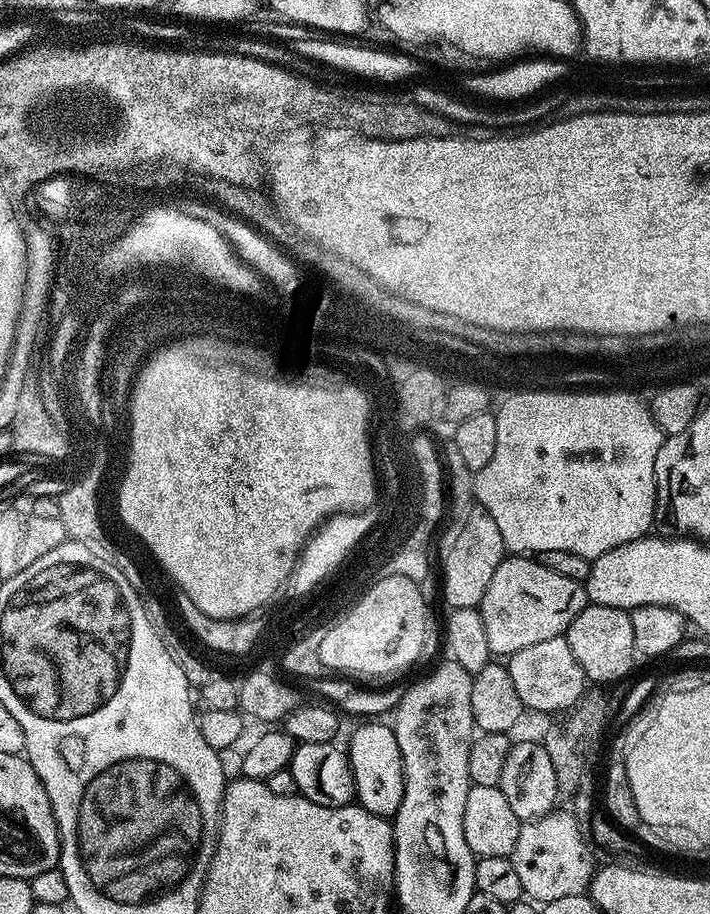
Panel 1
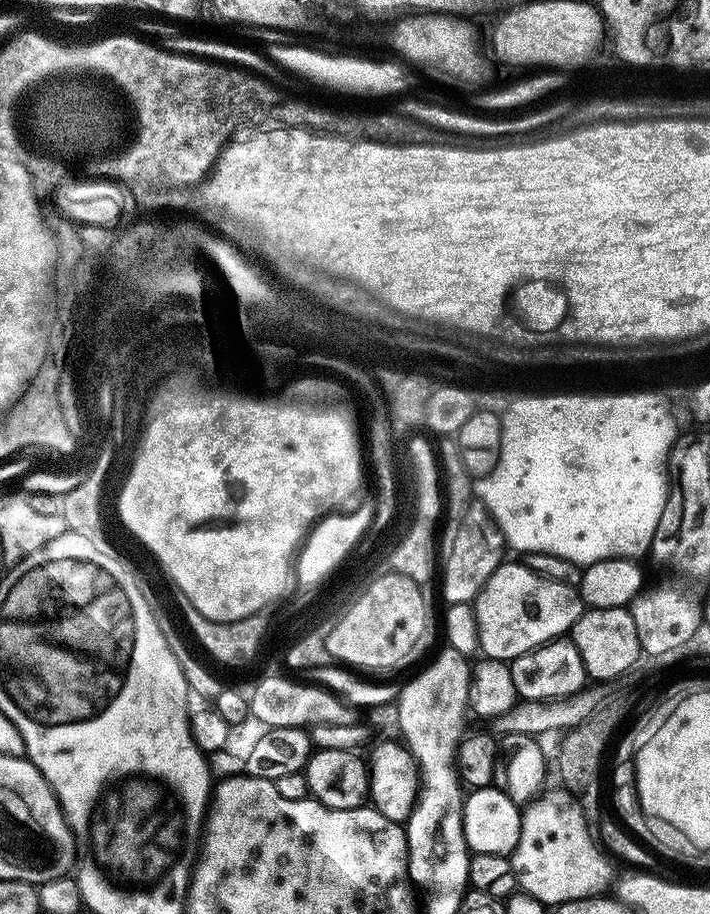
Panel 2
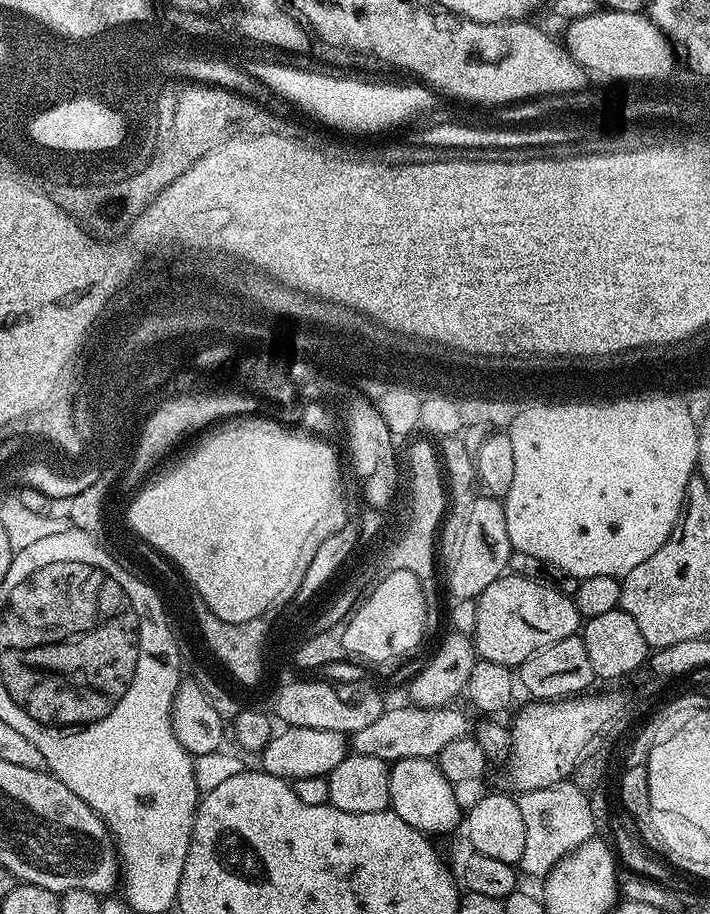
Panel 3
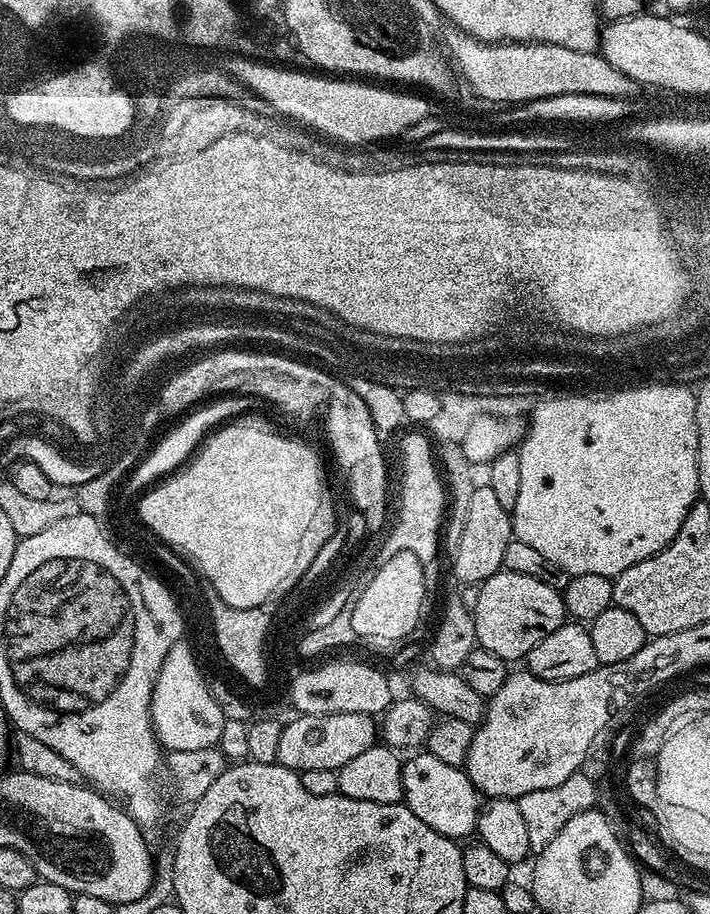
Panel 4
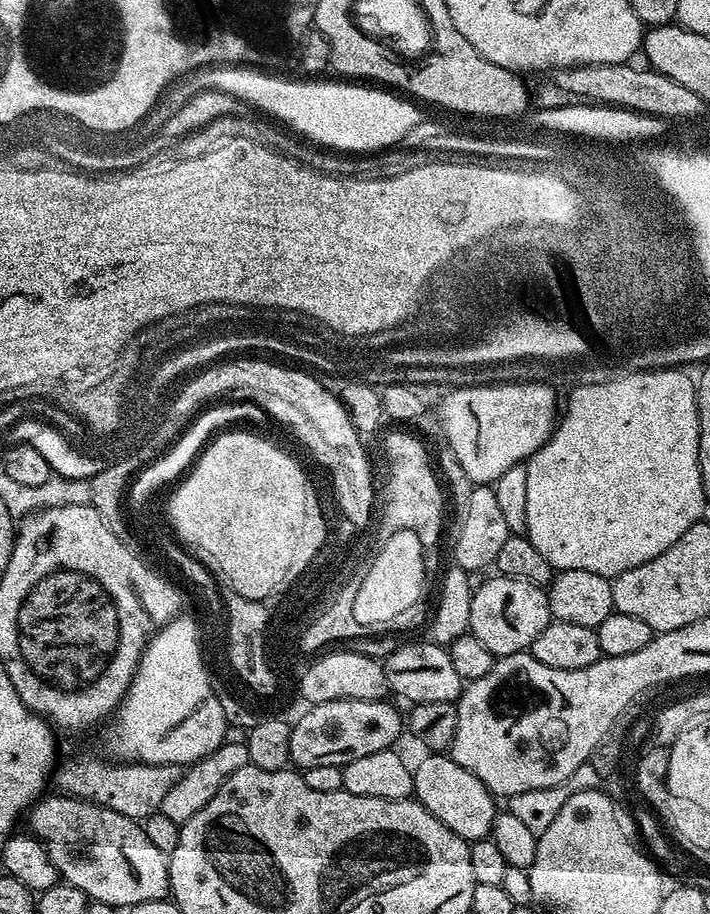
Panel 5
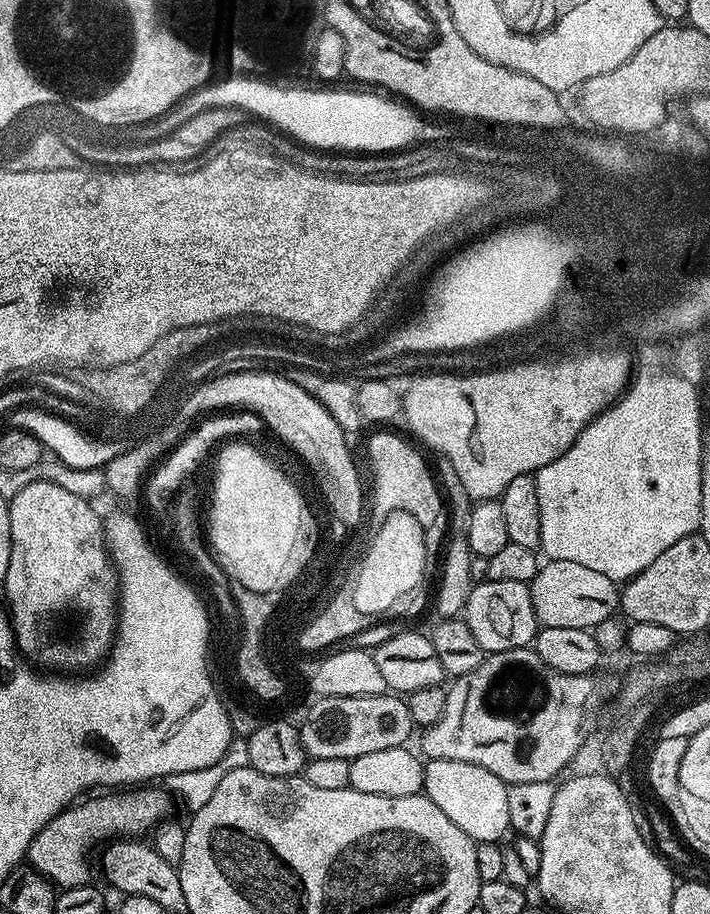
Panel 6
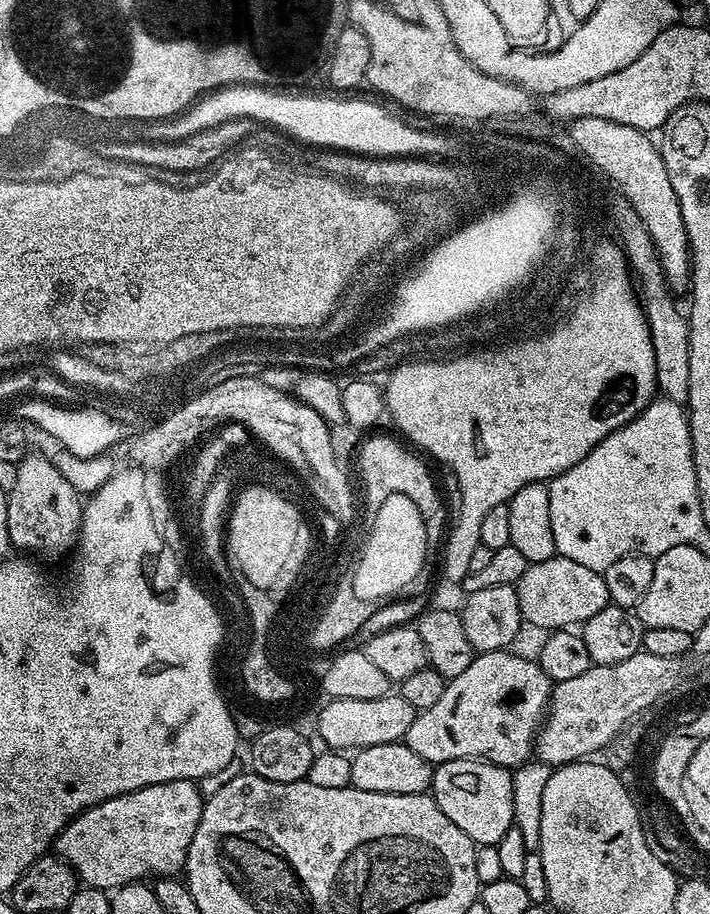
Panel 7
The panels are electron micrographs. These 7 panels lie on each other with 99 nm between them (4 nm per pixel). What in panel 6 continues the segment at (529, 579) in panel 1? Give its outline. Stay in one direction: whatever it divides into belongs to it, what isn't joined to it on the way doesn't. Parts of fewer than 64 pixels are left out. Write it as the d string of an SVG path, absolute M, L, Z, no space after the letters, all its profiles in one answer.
M487 579L477 583L464 603L462 619L470 626L474 638L478 638L478 646L488 654L529 647L538 631L530 587L522 582Z

